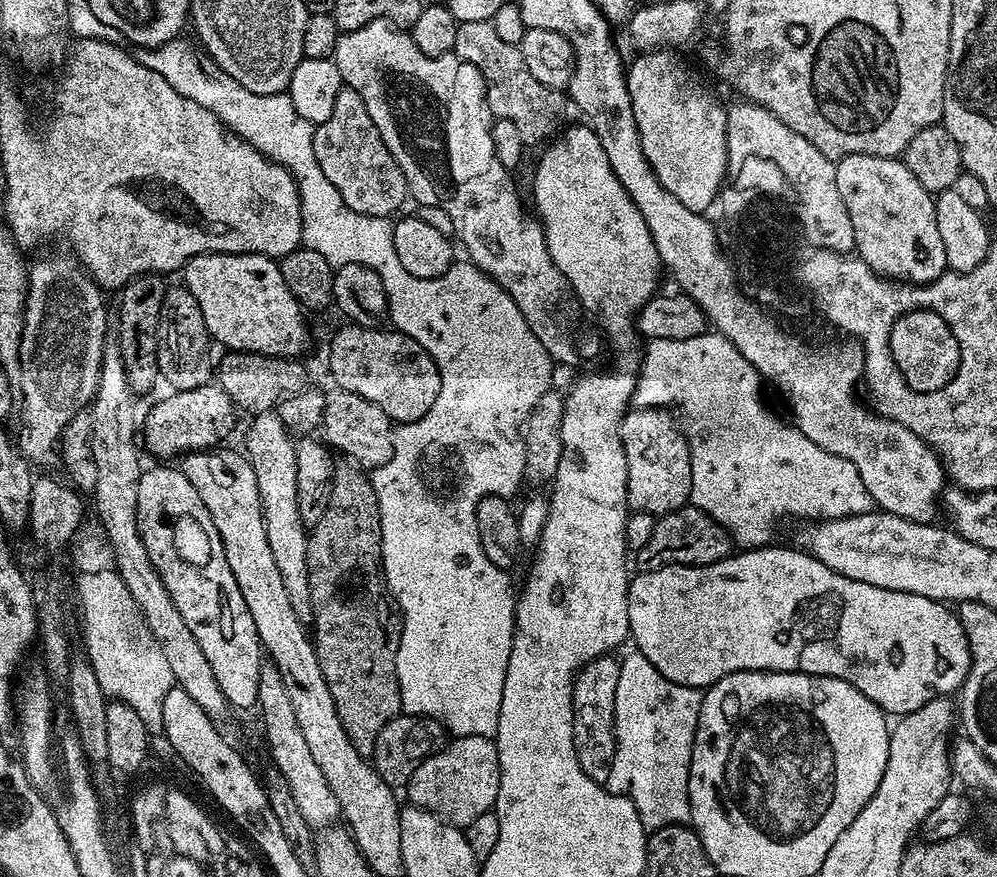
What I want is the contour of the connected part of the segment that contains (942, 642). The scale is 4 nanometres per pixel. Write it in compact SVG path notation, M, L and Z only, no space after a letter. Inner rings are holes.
M753 548L740 550L724 560L713 564L665 564L663 568L640 570L631 577L628 585L628 622L630 625L631 643L670 682L678 682L682 686L707 689L722 678L735 672L806 672L809 676L829 676L850 682L870 702L874 702L885 714L899 718L918 710L926 702L949 694L959 693L964 687L964 680L972 668L972 652L968 649L968 636L960 624L960 617L951 607L941 601L922 598L918 594L886 590L882 586L870 586L870 582L858 582L830 570L822 562L818 562L807 551L796 548Z

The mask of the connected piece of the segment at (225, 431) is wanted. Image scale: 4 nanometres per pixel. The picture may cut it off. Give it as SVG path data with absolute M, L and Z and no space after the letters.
M209 382L206 386L198 386L194 390L186 390L185 392L173 391L172 396L168 396L165 400L160 400L148 412L148 417L142 420L142 444L145 449L148 448L156 456L176 456L183 457L190 452L202 452L212 450L217 447L232 431L236 428L236 416L238 417L238 409L236 404L230 398L230 394L226 394L226 390L220 388L219 383Z

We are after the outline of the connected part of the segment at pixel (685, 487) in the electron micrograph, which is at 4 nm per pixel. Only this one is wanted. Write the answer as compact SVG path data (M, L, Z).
M642 407L624 414L620 436L624 439L626 450L628 507L633 512L645 512L659 518L689 503L692 494L692 467L688 437L685 429L672 421L671 415L671 411L663 408Z

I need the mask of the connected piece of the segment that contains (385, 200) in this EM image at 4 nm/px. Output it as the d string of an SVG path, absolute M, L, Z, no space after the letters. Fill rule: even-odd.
M347 86L341 88L338 98L334 100L334 114L330 114L326 122L315 125L315 129L314 158L318 158L318 166L322 166L322 174L330 178L334 190L342 194L342 202L346 202L346 206L358 214L395 217L401 211L399 208L403 206L404 200L409 199L408 183L394 154L390 154L386 142L382 142L382 134L378 134L378 126L374 126L374 118L370 118L370 110L366 110L362 94Z

